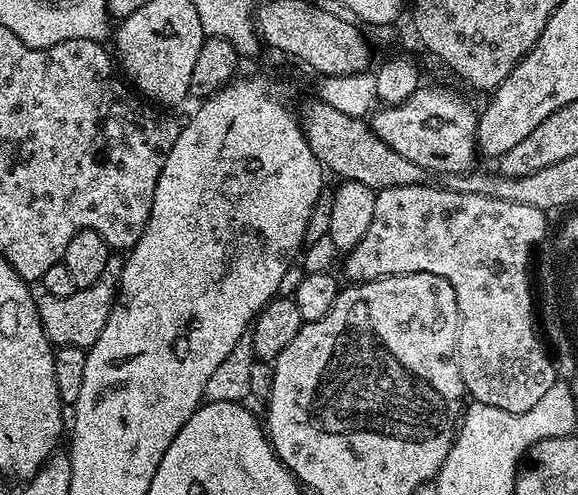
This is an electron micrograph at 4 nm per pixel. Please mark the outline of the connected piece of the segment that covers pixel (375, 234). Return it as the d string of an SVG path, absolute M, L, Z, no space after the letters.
M412 184L411 186L397 186L396 188L384 188L375 193L375 212L372 215L372 224L369 224L363 239L345 255L346 274L351 283L371 282L377 278L385 278L388 274L411 274L412 272L432 272L432 276L444 276L448 284L456 292L456 304L458 305L458 367L462 382L466 385L466 394L480 404L488 404L492 408L504 408L504 412L528 412L532 404L537 404L544 397L544 392L552 388L556 381L555 363L551 355L546 355L547 347L536 329L536 298L530 295L530 276L532 280L532 260L530 253L537 242L545 243L547 211L540 208L532 208L532 204L516 204L499 198L489 198L483 194L465 194L455 190L447 190L445 185L430 186L431 184Z

